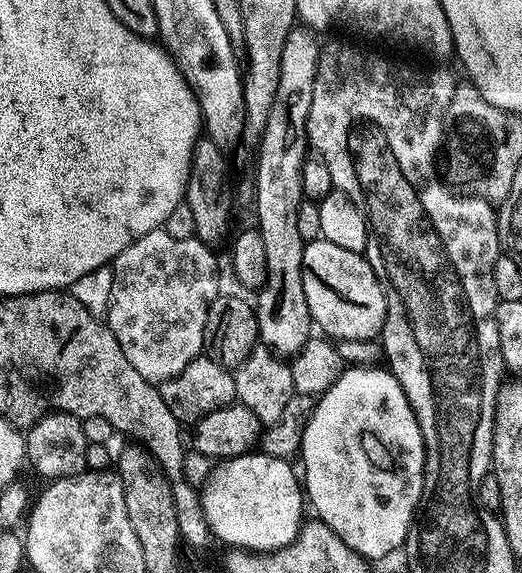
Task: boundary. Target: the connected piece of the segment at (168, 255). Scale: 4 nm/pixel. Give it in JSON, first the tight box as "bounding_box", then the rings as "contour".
{"bounding_box":[107,229,219,385],"contour":[[[158,229],[139,237],[111,264],[113,280],[111,281],[111,301],[107,325],[119,341],[119,349],[123,349],[131,366],[154,385],[160,385],[171,377],[175,377],[191,360],[202,354],[205,345],[205,326],[207,313],[214,299],[219,294],[217,288],[217,259],[213,256],[214,248],[210,244],[192,239],[171,237],[164,229]]]}

